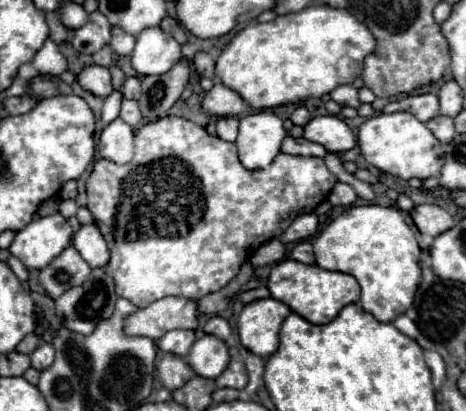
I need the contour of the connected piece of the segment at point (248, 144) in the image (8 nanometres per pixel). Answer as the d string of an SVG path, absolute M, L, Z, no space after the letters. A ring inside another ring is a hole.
M259 111L239 119L237 149L239 159L247 169L267 167L281 149L287 131L283 121L273 111Z

